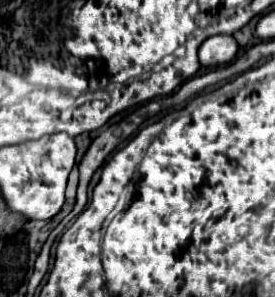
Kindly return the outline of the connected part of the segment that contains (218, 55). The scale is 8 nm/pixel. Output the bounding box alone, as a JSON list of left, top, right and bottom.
[198,35,238,67]

